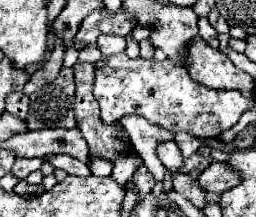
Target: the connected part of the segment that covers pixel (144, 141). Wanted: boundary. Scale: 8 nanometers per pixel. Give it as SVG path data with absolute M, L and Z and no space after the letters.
M126 115L120 119L120 125L128 131L132 137L136 153L144 159L146 167L154 176L156 182L163 180L167 169L162 165L156 155L156 145L162 141L170 139L170 133L164 133L160 127L150 125L144 117L140 115Z

